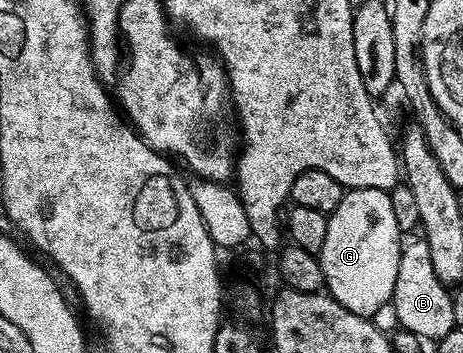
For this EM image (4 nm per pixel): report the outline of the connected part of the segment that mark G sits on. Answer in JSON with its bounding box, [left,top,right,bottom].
[319,187,403,316]

